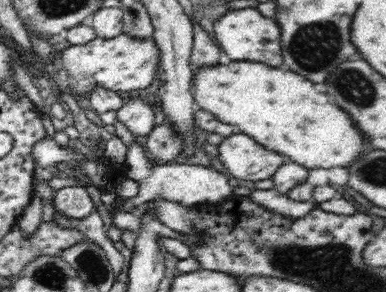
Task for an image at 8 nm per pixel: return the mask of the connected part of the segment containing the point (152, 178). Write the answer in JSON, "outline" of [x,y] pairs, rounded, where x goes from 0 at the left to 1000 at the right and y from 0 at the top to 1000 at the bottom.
{"outline":[[[352,486],[329,514],[319,565],[324,599],[363,637],[363,654],[352,675],[337,675],[321,688],[311,685],[285,702],[280,712],[288,736],[306,726],[352,726],[373,699],[402,678],[505,709],[521,699],[575,699],[575,688],[604,668],[604,647],[591,634],[591,613],[575,599],[575,589],[495,562],[435,558],[396,572],[378,541],[373,507]]]}

